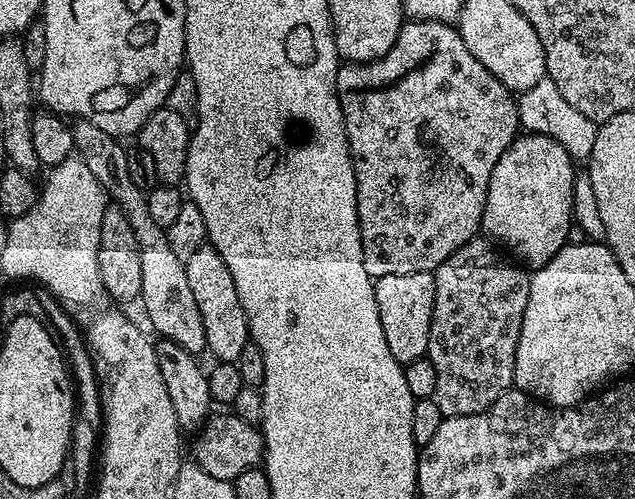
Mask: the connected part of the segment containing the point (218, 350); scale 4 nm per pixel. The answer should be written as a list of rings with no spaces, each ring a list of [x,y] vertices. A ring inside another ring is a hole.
[[[205,244],[202,248],[198,248],[198,252],[194,252],[194,256],[190,256],[190,260],[184,262],[186,268],[186,284],[190,284],[191,290],[194,292],[194,301],[198,304],[198,312],[202,314],[202,328],[206,328],[206,350],[210,355],[213,354],[213,359],[216,362],[234,362],[238,360],[238,356],[242,356],[242,348],[246,348],[249,342],[248,336],[248,317],[246,312],[242,312],[242,304],[238,304],[238,291],[234,288],[234,280],[230,277],[230,268],[226,268],[226,260],[222,260],[222,256],[218,256],[218,252],[213,246]]]

